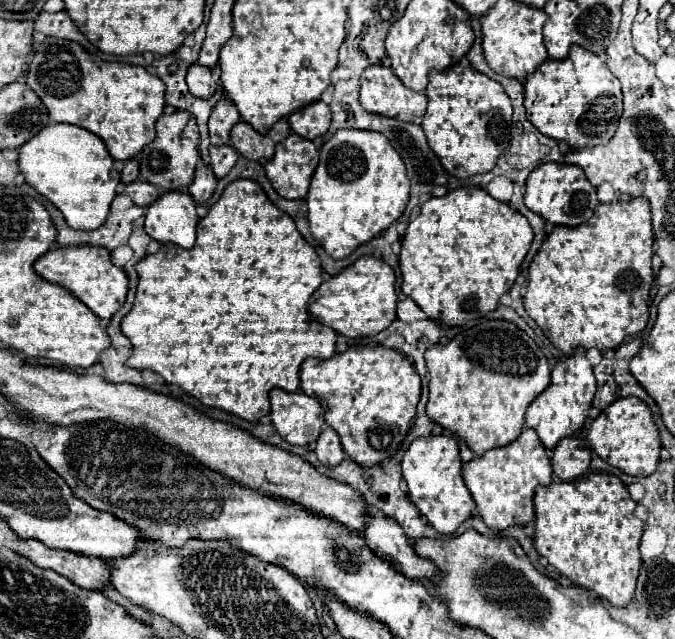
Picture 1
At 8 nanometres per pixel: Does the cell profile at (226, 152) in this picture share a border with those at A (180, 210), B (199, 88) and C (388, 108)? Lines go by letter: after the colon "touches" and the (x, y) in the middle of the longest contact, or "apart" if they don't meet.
A: apart
B: apart
C: apart

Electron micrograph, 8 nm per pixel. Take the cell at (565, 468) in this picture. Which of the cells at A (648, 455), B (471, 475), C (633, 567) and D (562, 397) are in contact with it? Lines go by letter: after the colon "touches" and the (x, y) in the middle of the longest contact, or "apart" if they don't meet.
A: touches (586, 442)
B: touches (551, 465)
C: touches (573, 479)
D: touches (562, 438)

